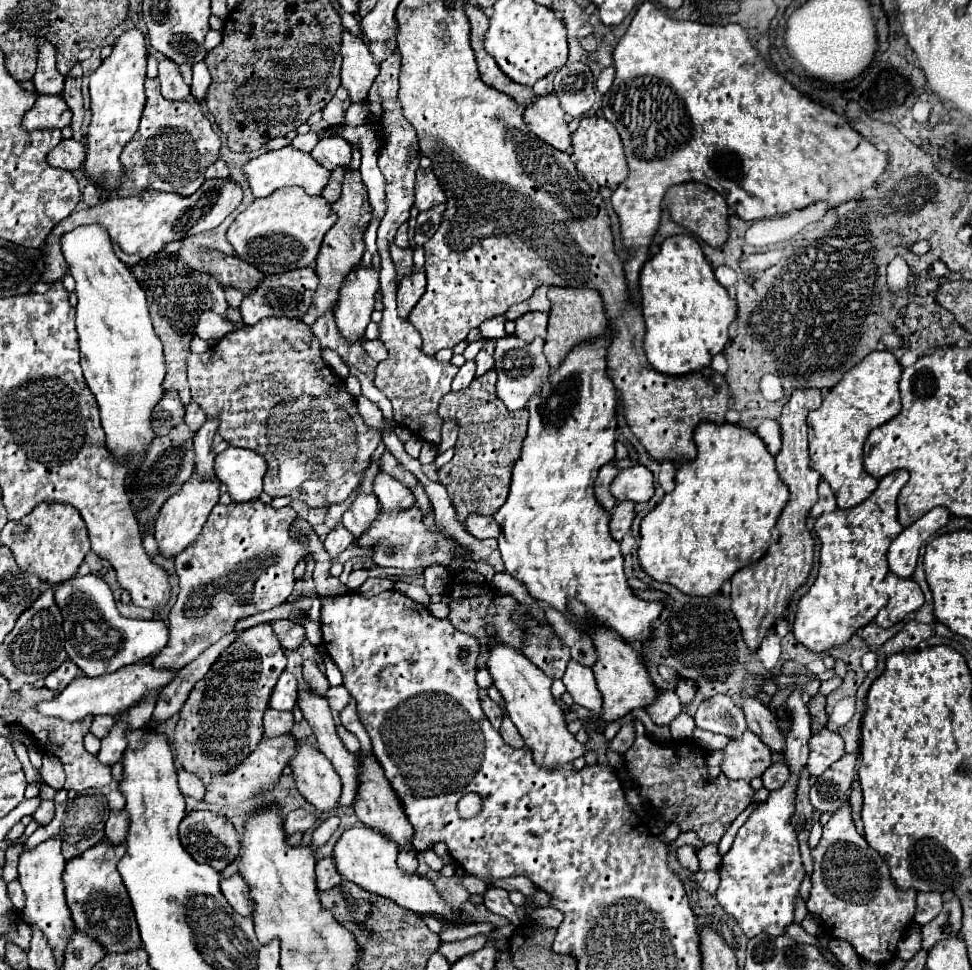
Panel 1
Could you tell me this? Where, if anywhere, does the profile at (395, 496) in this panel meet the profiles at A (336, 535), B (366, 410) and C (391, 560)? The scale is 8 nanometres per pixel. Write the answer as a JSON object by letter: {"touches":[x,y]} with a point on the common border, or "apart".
{"A":"apart","B":"apart","C":{"touches":[397,508]}}

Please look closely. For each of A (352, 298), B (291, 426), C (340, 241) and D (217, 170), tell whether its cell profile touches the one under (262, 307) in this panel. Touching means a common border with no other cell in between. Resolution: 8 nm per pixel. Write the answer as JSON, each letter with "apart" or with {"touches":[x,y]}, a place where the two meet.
{"A":"apart","B":{"touches":[281,317]},"C":{"touches":[314,292]},"D":"apart"}

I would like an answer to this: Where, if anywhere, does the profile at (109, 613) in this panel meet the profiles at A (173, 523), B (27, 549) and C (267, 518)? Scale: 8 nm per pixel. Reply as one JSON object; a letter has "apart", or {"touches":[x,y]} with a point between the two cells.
{"A":"apart","B":{"touches":[64,581]},"C":{"touches":[166,642]}}

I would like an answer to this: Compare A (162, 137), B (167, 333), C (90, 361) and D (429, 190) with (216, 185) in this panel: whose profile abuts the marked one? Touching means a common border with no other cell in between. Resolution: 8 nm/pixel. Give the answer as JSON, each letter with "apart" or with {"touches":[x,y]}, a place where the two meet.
{"A":{"touches":[162,191]},"B":{"touches":[145,257]},"C":{"touches":[108,235]},"D":"apart"}

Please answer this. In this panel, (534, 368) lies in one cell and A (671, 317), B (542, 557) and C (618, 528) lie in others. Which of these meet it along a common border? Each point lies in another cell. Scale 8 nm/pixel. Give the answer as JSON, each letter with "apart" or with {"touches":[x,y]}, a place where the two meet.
{"A":"apart","B":{"touches":[540,390]},"C":"apart"}

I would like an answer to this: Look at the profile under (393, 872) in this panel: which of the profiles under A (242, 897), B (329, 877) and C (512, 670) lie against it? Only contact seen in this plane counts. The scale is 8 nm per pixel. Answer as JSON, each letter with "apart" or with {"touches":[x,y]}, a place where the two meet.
{"A":"apart","B":{"touches":[336,868]},"C":"apart"}

